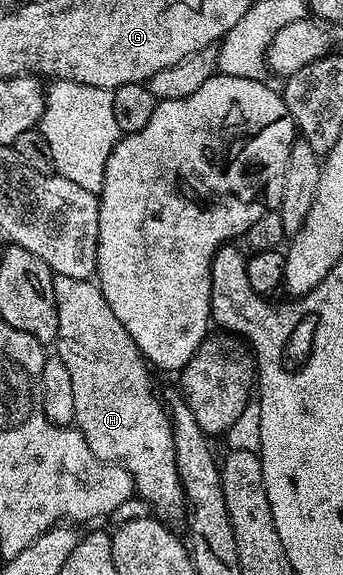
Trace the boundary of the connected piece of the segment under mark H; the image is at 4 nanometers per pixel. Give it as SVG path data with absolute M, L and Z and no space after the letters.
M56 275L53 278L55 303L59 315L59 331L55 342L56 356L71 374L71 388L75 394L76 428L87 439L91 451L101 461L123 463L125 470L133 476L136 496L142 497L150 505L154 514L170 519L182 512L185 492L181 490L181 480L177 478L175 447L173 446L173 423L169 420L166 406L159 393L153 390L150 366L137 348L137 344L127 335L123 323L115 319L115 311L107 307L101 287L96 280L84 277L71 279L71 275Z

